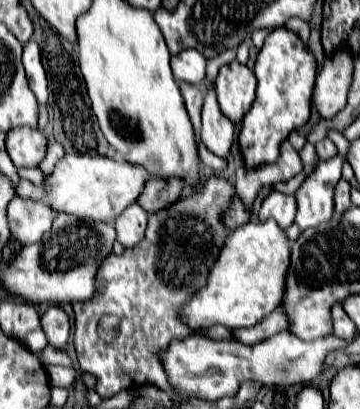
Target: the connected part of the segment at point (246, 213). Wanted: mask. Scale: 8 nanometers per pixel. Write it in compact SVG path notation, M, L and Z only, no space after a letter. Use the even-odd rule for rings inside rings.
M236 198L236 200L234 200L234 204L230 206L230 210L224 214L224 224L232 230L232 228L238 228L238 226L242 226L242 224L250 222L250 218L252 218L252 212L250 212L250 210L246 210L246 208L244 208L244 204Z

